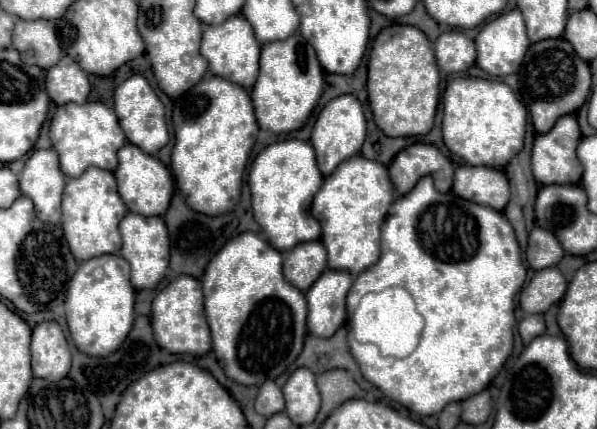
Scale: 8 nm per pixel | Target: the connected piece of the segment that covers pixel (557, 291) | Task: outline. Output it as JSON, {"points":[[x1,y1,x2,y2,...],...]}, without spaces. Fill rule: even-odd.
{"points":[[556,267,538,271,520,293,520,307,526,315,546,313,556,305,566,291,566,279]]}

